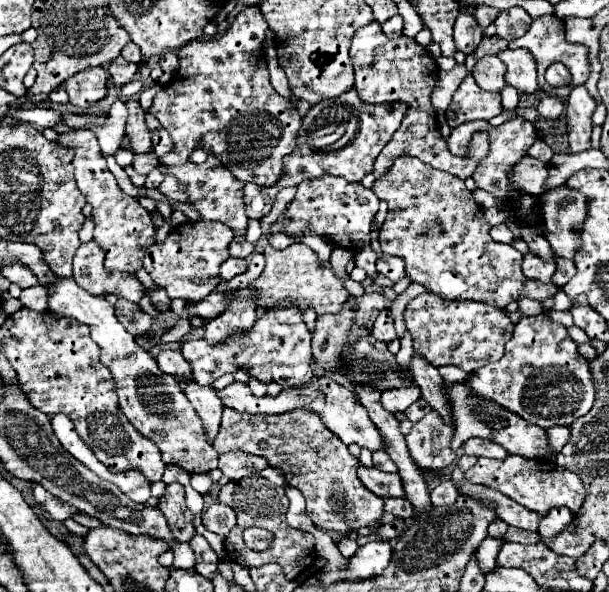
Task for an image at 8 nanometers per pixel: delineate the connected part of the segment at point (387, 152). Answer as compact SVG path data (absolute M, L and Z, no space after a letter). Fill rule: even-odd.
M371 22L355 32L349 54L351 54L351 62L353 62L353 70L355 70L353 88L357 90L357 94L363 102L367 102L367 104L405 102L407 104L407 112L405 112L405 118L403 118L399 130L385 144L385 148L381 150L381 154L377 156L377 160L373 164L375 178L381 178L381 174L385 174L385 170L389 170L393 160L403 154L417 156L421 162L425 162L437 170L449 172L463 180L475 172L477 164L485 158L485 154L481 152L483 142L477 142L477 146L473 146L471 156L461 158L461 156L449 154L445 138L439 132L437 112L431 104L431 92L437 84L439 68L435 64L435 58L427 52L427 48L423 48L421 44L417 44L413 38L407 38L407 36L389 40L383 34L381 26L377 22Z

